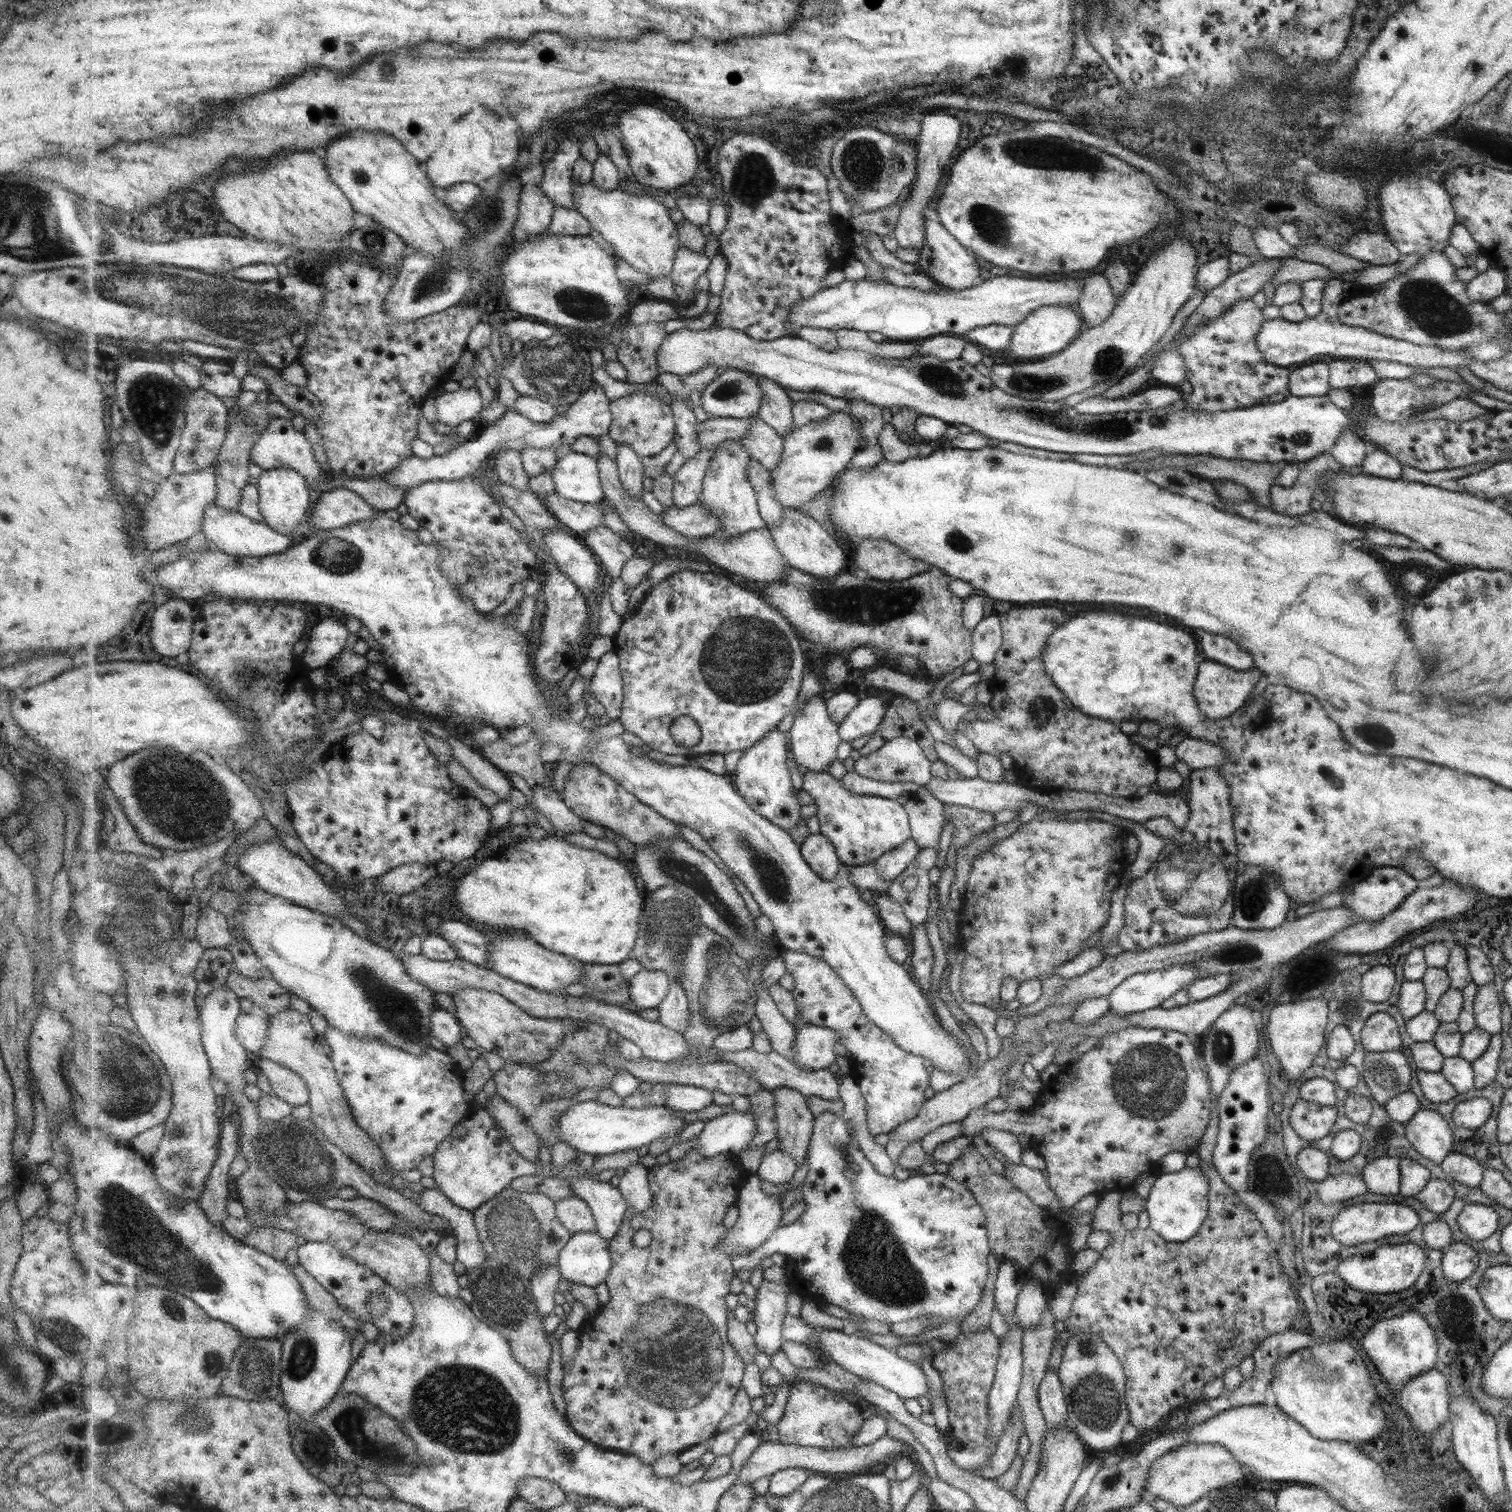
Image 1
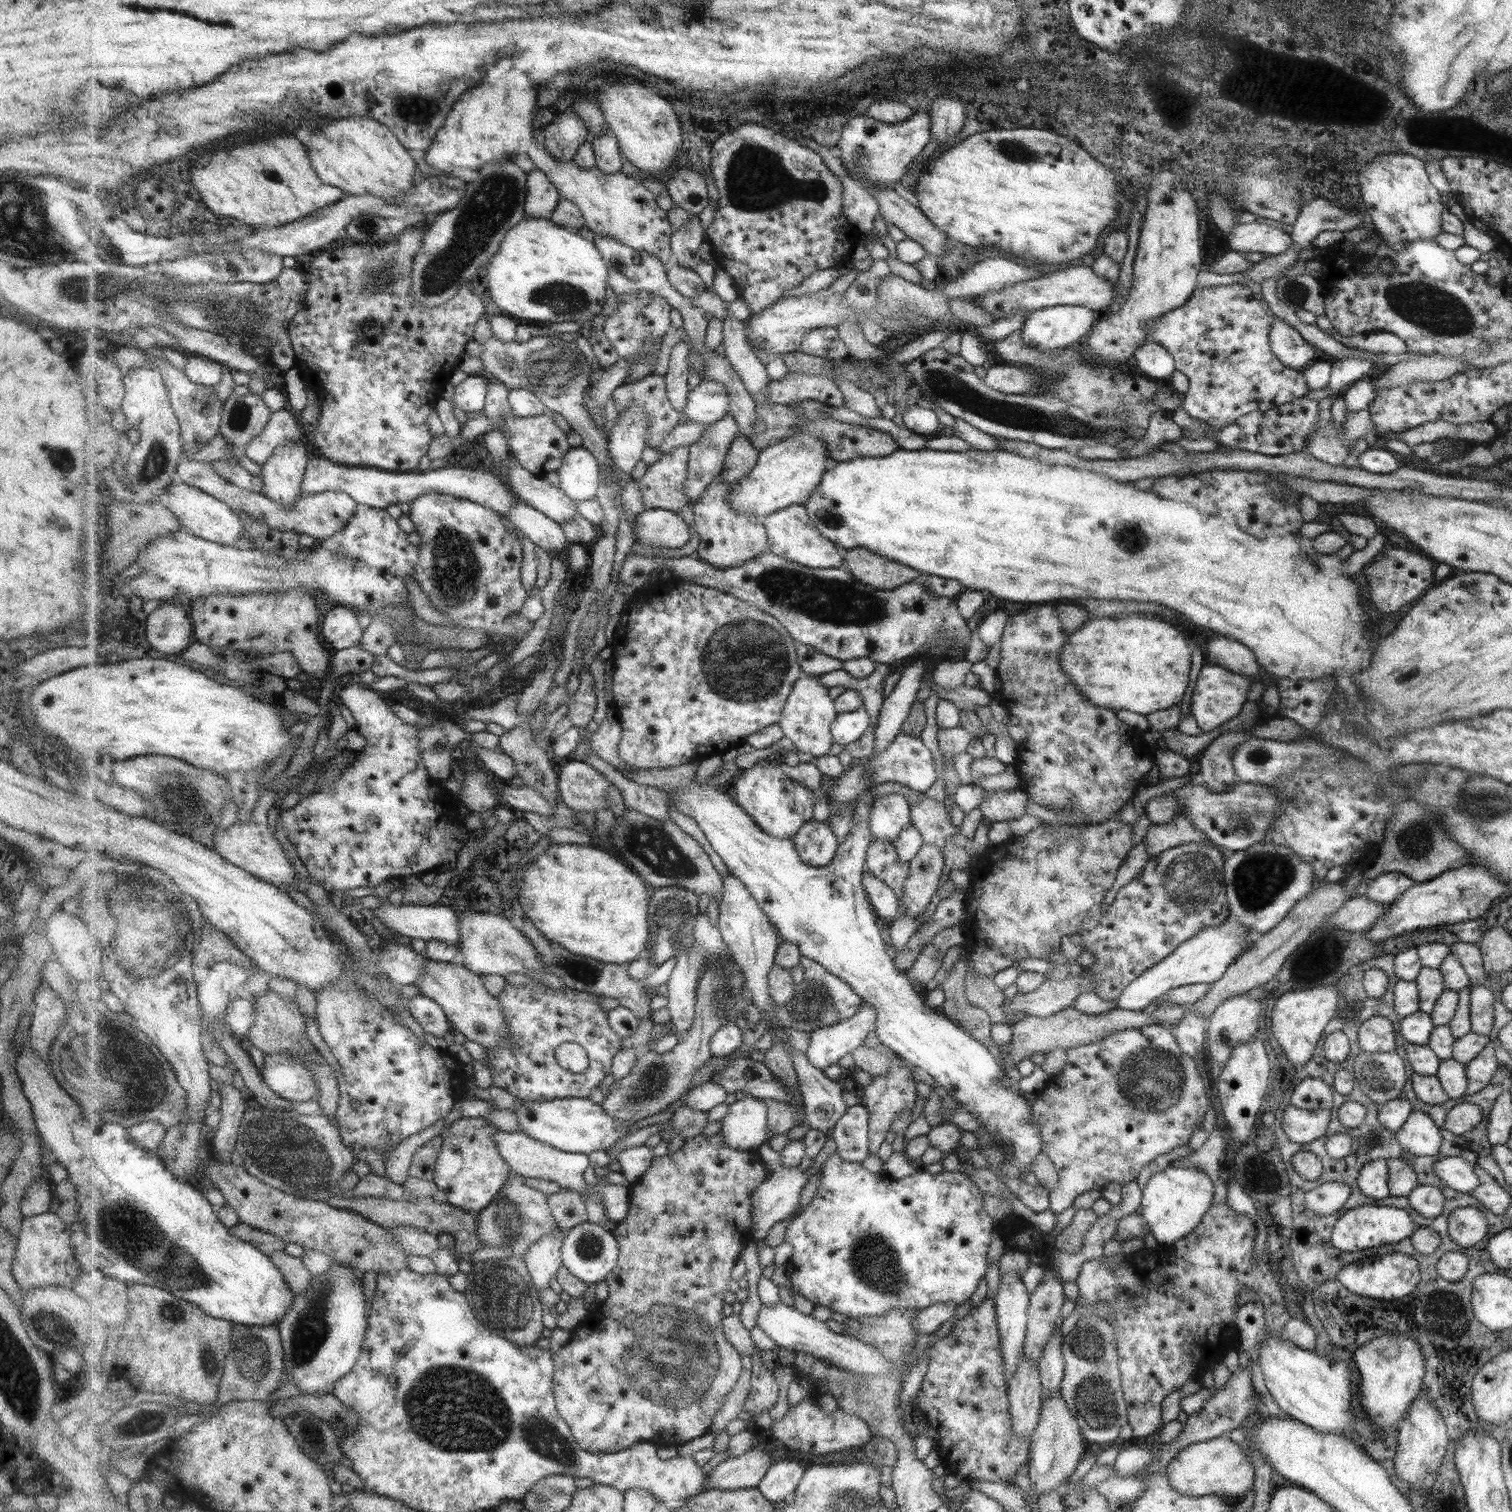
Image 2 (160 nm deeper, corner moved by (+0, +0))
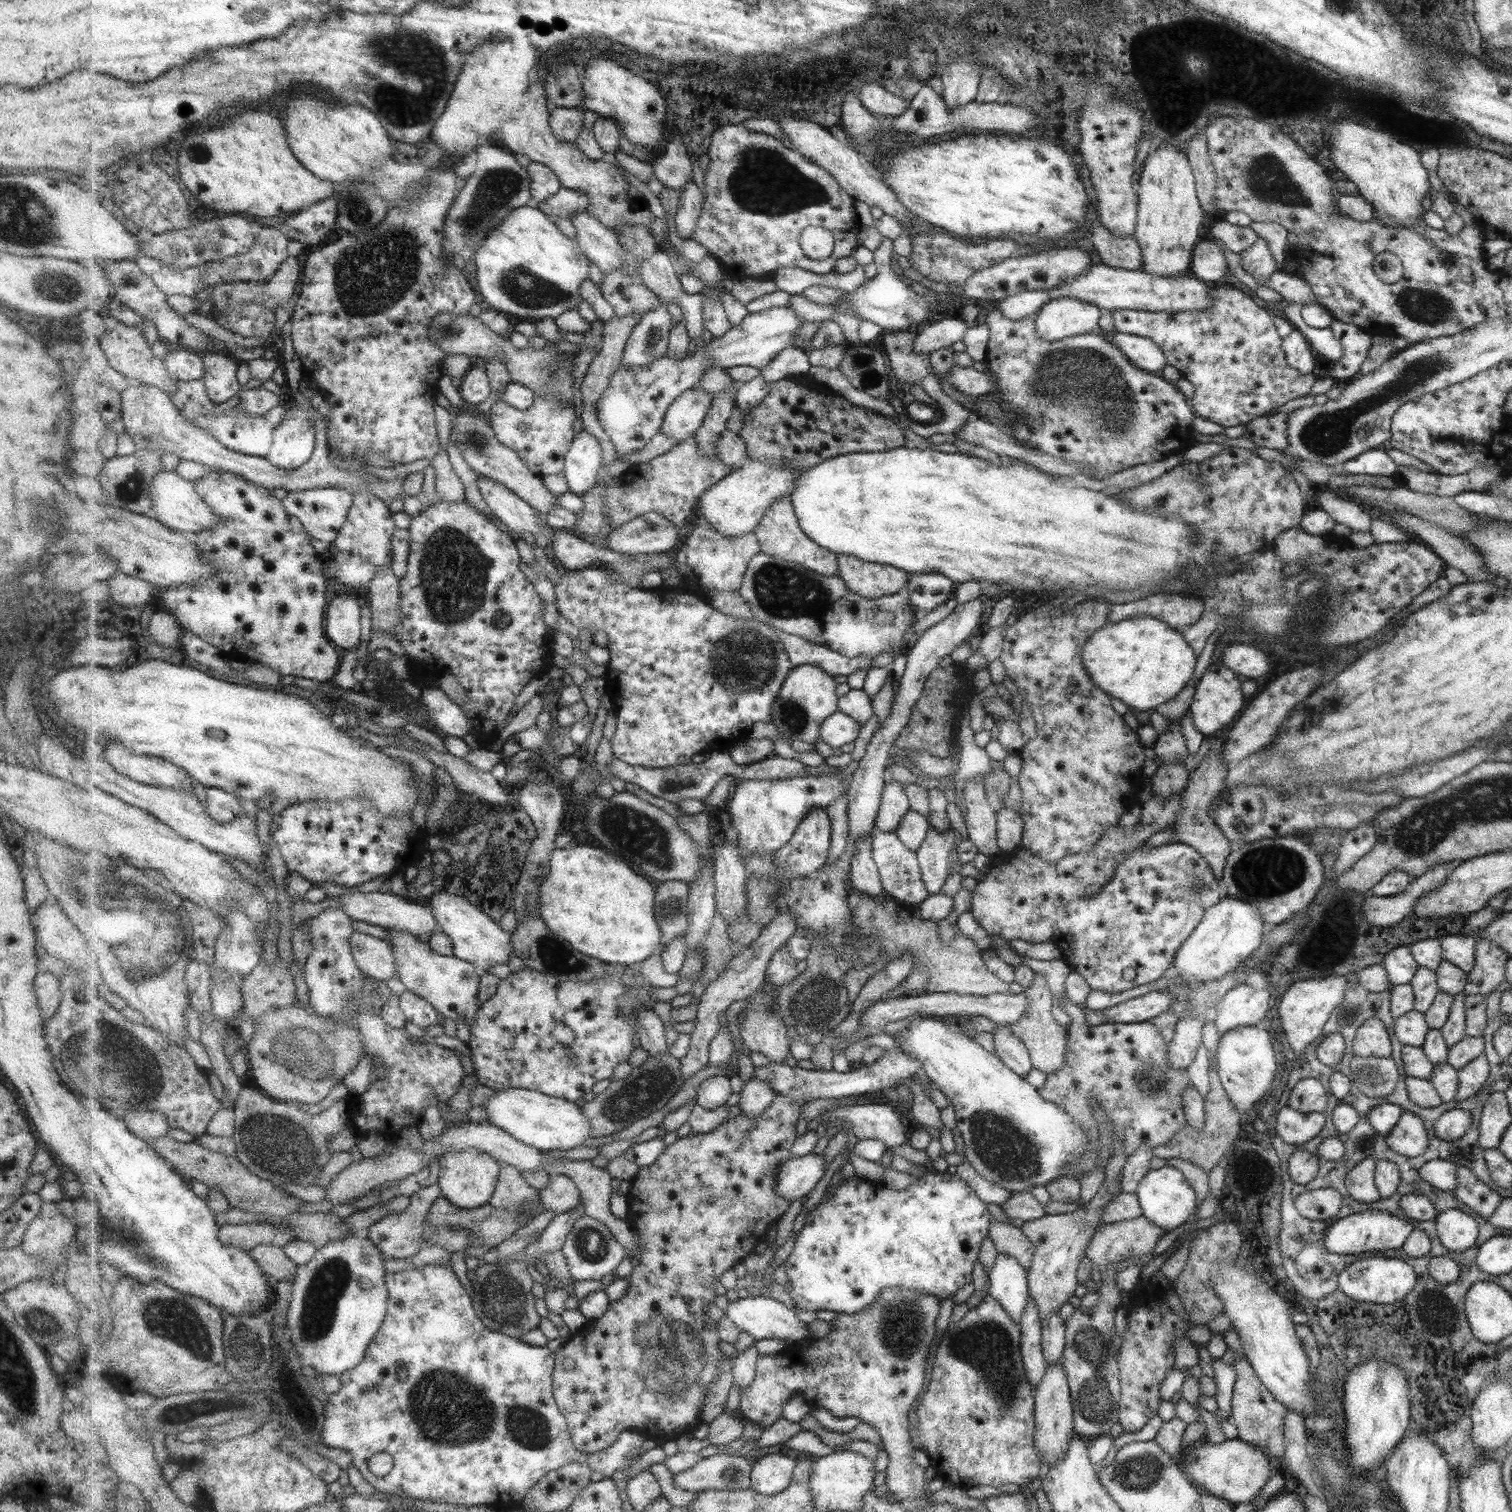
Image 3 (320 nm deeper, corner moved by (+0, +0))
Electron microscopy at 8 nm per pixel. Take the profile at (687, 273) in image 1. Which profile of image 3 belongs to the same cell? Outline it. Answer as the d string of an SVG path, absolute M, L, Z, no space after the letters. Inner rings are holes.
M689 179L685 188L680 193L680 205L677 214L675 214L675 226L677 236L683 240L693 239L694 228L697 219L701 216L704 202L701 188L695 184L695 180Z

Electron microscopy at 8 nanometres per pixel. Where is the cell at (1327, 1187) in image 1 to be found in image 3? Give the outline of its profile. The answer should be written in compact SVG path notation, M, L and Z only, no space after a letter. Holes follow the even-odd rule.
M1317 1188L1303 1192L1293 1200L1299 1216L1307 1220L1327 1220L1341 1208L1341 1195L1334 1188Z

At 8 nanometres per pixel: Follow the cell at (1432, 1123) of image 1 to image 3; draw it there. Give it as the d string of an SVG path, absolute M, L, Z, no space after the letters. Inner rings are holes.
M1407 1111L1399 1115L1397 1124L1384 1138L1390 1150L1407 1158L1415 1158L1427 1148L1427 1132L1423 1122L1418 1115Z

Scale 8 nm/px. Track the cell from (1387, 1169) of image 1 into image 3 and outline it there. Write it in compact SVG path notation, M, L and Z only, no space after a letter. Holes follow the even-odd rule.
M1363 1159L1346 1172L1342 1181L1351 1199L1361 1203L1373 1203L1380 1200L1374 1185L1374 1162L1375 1160Z

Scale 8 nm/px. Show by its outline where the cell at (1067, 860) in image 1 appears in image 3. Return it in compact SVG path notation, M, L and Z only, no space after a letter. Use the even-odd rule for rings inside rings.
M1182 791L1165 798L1151 792L1146 802L1138 804L1141 817L1133 829L1108 830L1095 845L1057 862L1043 862L1020 847L1015 855L1001 851L999 857L989 860L985 879L977 882L972 892L969 912L975 922L989 936L1000 936L1005 942L1011 939L1021 939L1031 944L1051 941L1051 938L1055 938L1053 924L1056 909L1074 898L1098 893L1111 880L1117 863L1123 861L1129 852L1133 852L1141 843L1148 842L1159 830L1165 831L1173 826L1182 812Z

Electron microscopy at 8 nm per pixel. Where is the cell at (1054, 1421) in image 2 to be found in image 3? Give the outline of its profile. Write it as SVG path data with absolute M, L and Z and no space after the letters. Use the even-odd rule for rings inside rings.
M1061 1363L1046 1366L1045 1374L1034 1388L1034 1434L1035 1448L1043 1464L1050 1469L1066 1451L1071 1436L1071 1403L1069 1382L1063 1374Z

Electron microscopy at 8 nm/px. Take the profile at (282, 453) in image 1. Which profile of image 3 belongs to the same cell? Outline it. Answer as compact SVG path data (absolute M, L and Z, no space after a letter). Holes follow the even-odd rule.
M174 378L174 381L176 382L177 392L175 392L175 394L168 394L168 396L171 398L171 401L173 401L175 408L179 411L179 414L182 414L183 418L186 418L191 424L208 430L221 444L223 444L223 446L229 448L229 450L260 457L266 457L270 453L274 442L275 430L277 430L278 426L282 423L286 411L283 406L276 406L275 408L269 410L269 412L262 415L249 415L241 407L237 406L233 407L229 411L223 411L217 414L217 412L215 412L217 403L211 400L207 393L206 384L202 379L196 381L182 381L178 378Z

